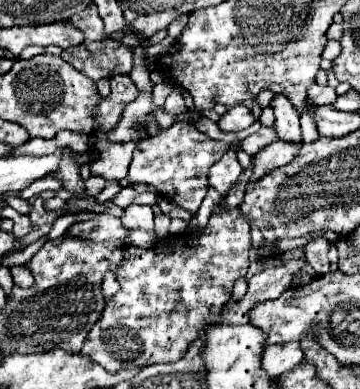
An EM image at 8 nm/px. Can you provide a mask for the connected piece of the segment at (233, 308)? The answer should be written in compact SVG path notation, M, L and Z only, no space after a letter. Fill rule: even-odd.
M292 259L292 261L286 261L282 267L268 267L262 273L254 275L248 283L246 295L242 299L230 299L224 305L228 307L226 313L248 315L254 305L268 299L278 299L280 293L290 289L290 277L296 271L300 271L302 265L304 265L304 259Z

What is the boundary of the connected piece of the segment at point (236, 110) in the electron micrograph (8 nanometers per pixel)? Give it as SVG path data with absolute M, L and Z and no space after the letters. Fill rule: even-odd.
M236 105L236 107L228 109L228 111L220 117L218 127L220 127L224 133L232 133L232 131L248 129L252 123L254 123L254 117L252 117L250 109L246 109L244 105Z

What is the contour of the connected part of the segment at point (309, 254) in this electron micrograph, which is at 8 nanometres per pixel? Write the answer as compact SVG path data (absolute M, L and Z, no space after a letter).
M319 238L303 247L307 262L313 267L318 276L330 271L327 254L330 244L327 239Z

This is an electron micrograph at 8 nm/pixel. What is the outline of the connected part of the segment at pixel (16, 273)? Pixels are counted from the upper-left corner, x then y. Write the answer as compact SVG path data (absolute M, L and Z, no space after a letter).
M14 265L14 267L10 269L10 273L12 273L16 285L30 287L30 285L34 283L34 277L32 277L32 273L30 273L30 269L28 269L26 265Z

